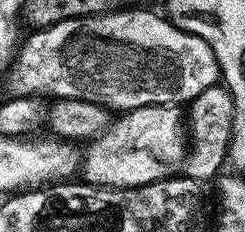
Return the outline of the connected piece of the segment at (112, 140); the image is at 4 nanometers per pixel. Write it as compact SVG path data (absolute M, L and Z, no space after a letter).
M155 103L151 107L138 107L137 109L133 109L132 111L120 114L118 118L116 118L119 119L116 121L116 123L114 120L114 122L108 125L108 127L106 127L105 130L103 130L94 141L88 142L86 144L87 164L85 164L83 167L82 178L86 180L86 182L96 187L140 187L141 185L149 185L150 183L156 183L156 181L159 179L166 179L168 177L174 176L176 172L180 170L181 162L185 157L185 133L184 130L182 133L182 131L179 129L179 111L180 108L178 106Z

